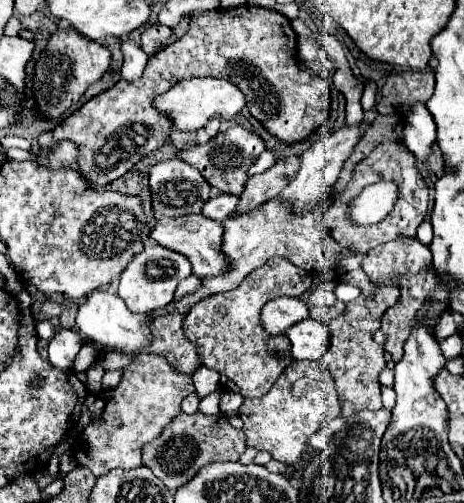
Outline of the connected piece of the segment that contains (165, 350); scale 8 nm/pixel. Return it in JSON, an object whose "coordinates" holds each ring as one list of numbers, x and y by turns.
{"coordinates":[[169,314,169,316,155,318,151,322,153,342,149,342,149,346,145,346,145,352,161,354,179,372,193,374,199,366,199,358,195,352,195,344,185,338,181,324,183,324,181,314]]}

